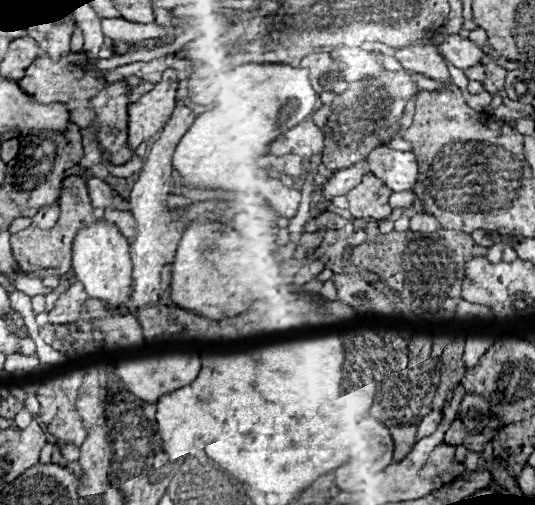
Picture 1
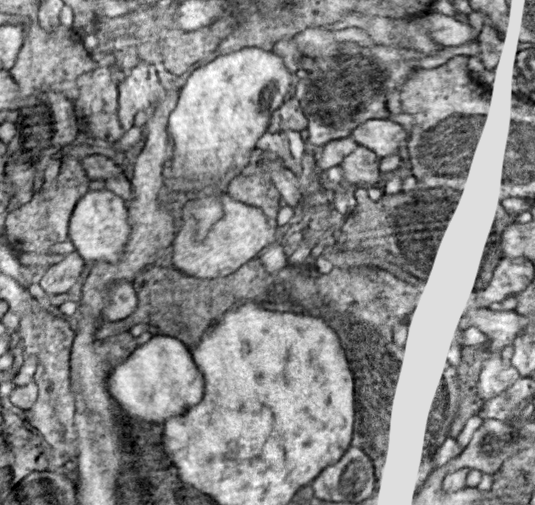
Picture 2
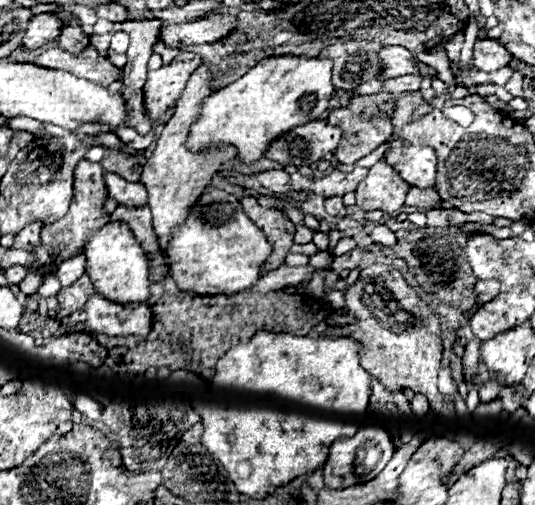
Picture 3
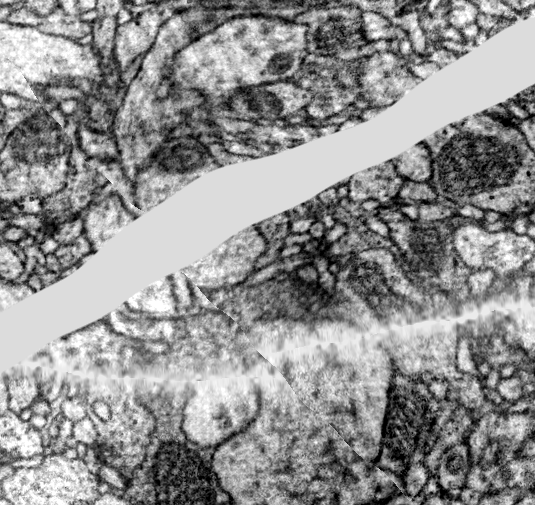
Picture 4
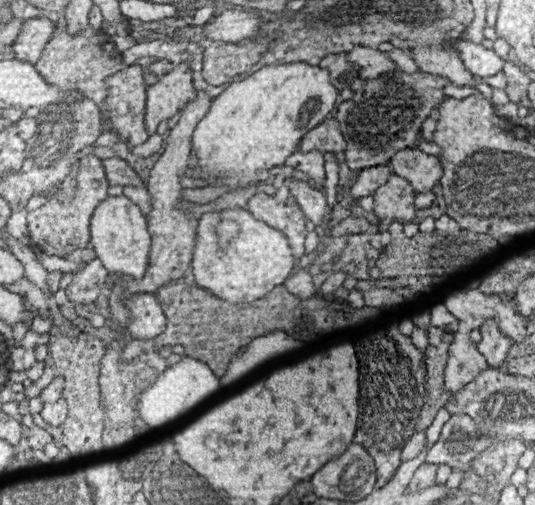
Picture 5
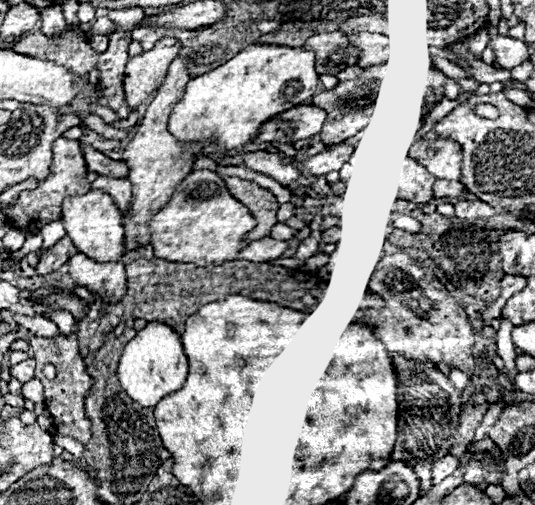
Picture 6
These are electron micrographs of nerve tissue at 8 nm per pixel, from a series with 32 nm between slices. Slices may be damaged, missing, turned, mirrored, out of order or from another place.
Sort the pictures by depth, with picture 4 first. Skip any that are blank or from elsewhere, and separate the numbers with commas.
4, 3, 6, 1, 5, 2

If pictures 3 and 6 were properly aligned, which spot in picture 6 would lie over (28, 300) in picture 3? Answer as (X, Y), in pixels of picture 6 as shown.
(11, 253)

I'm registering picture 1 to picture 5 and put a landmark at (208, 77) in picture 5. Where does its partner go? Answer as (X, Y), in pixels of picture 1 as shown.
(192, 96)

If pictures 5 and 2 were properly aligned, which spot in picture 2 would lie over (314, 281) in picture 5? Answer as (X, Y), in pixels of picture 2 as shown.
(285, 251)

